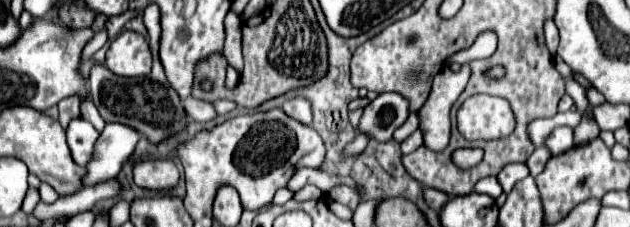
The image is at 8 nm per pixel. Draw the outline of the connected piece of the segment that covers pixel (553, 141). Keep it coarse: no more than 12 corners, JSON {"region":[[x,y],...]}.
{"region":[[559,126],[545,146],[553,156],[575,146],[573,128]]}

